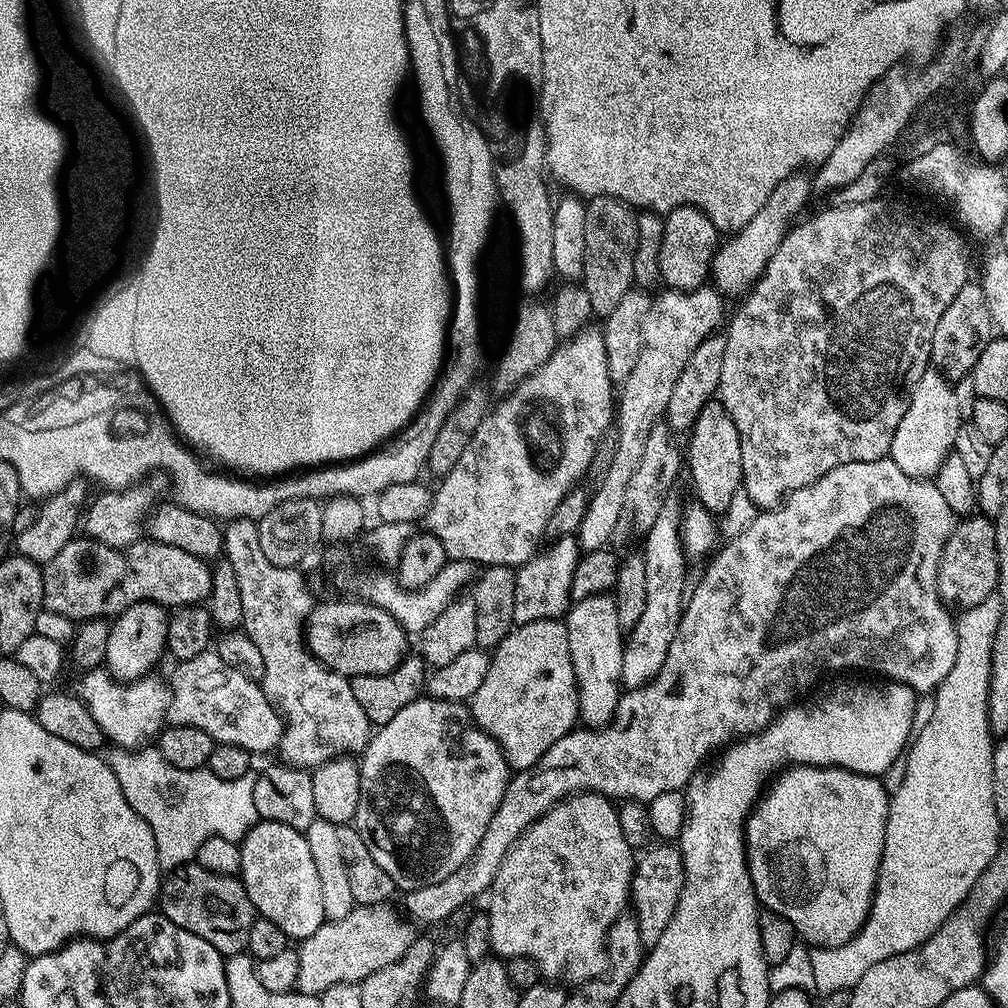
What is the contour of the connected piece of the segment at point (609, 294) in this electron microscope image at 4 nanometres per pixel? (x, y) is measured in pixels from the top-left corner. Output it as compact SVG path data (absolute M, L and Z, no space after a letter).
M593 196L587 201L585 226L585 264L582 287L590 298L590 306L597 317L607 318L614 306L622 302L622 294L626 294L634 284L634 246L636 245L637 213L632 204L624 204L613 196Z

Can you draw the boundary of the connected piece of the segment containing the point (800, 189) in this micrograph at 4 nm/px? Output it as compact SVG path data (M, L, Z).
M801 170L792 173L782 182L778 182L778 186L772 191L770 198L766 198L766 202L758 210L758 214L754 214L754 218L750 218L750 222L746 222L746 226L731 233L717 248L716 256L712 259L710 280L721 296L725 298L743 297L759 280L760 275L766 270L774 250L778 250L782 238L788 232L790 227L788 220L806 207L808 199L814 196L814 180L811 175L807 176L807 174L807 171Z

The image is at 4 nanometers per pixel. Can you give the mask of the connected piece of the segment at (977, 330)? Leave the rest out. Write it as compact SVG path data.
M979 283L964 284L946 310L942 310L942 318L938 318L938 326L934 326L932 339L931 367L949 382L966 380L971 377L974 362L978 362L978 354L993 339L994 329L990 318L990 306L986 306L986 294Z

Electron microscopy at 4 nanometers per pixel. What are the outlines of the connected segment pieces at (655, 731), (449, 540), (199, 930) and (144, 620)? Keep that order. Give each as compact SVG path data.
M891 458L875 460L874 462L846 462L830 474L822 474L818 482L810 482L810 486L802 486L802 490L794 490L785 496L775 508L761 511L742 530L742 534L731 537L724 549L721 547L707 561L708 569L700 576L696 589L691 589L687 597L684 610L680 613L678 634L674 634L674 642L670 642L670 654L666 654L666 662L662 662L662 670L646 686L625 691L620 697L612 721L602 728L577 727L566 733L534 766L521 768L509 779L506 790L502 794L502 802L498 802L498 810L494 810L494 818L490 818L490 826L486 826L486 834L482 834L482 842L474 850L474 854L450 878L442 882L434 882L430 886L413 888L407 893L403 911L417 925L436 924L447 916L455 914L459 908L467 906L471 900L476 900L491 889L494 878L506 858L506 854L518 842L518 838L526 831L538 817L546 815L554 805L582 792L596 792L599 796L607 796L616 802L647 802L664 796L667 792L680 792L688 787L692 777L701 771L704 759L717 750L747 736L760 732L776 719L778 713L789 707L819 676L827 672L844 672L847 668L865 668L868 672L877 672L877 677L887 678L897 684L905 684L917 694L935 693L937 686L954 666L954 658L958 654L958 636L956 621L949 605L941 600L936 589L938 578L938 562L942 558L942 550L946 538L950 538L953 528L958 523L958 517L946 506L946 498L936 489L935 483L928 478L907 476Z
M585 326L580 332L565 339L557 348L552 351L552 356L540 367L534 374L530 374L517 386L515 390L507 393L500 405L493 407L488 415L484 417L478 430L474 430L474 438L470 438L466 450L458 458L454 470L446 474L435 486L432 493L432 505L429 508L426 519L427 531L442 542L442 550L446 550L449 560L469 560L474 566L506 566L507 568L516 568L525 564L528 557L537 551L541 543L540 535L543 537L548 531L550 514L562 502L562 498L570 491L571 488L577 487L588 475L590 458L594 458L595 450L600 441L604 439L606 433L614 424L614 381L612 375L608 373L608 359L606 358L606 348L604 346L604 334L599 327Z
M194 862L173 868L163 877L158 908L162 915L170 918L170 922L182 926L182 930L190 930L190 934L206 938L206 942L210 942L210 946L217 948L225 958L247 949L250 926L258 918L243 884L236 876L210 874L210 870L202 870L202 866Z
M138 602L121 612L110 624L110 638L106 638L106 652L103 667L113 680L127 682L130 680L143 680L153 671L152 668L160 660L160 655L165 655L167 649L167 628L170 617L169 609L155 602Z

